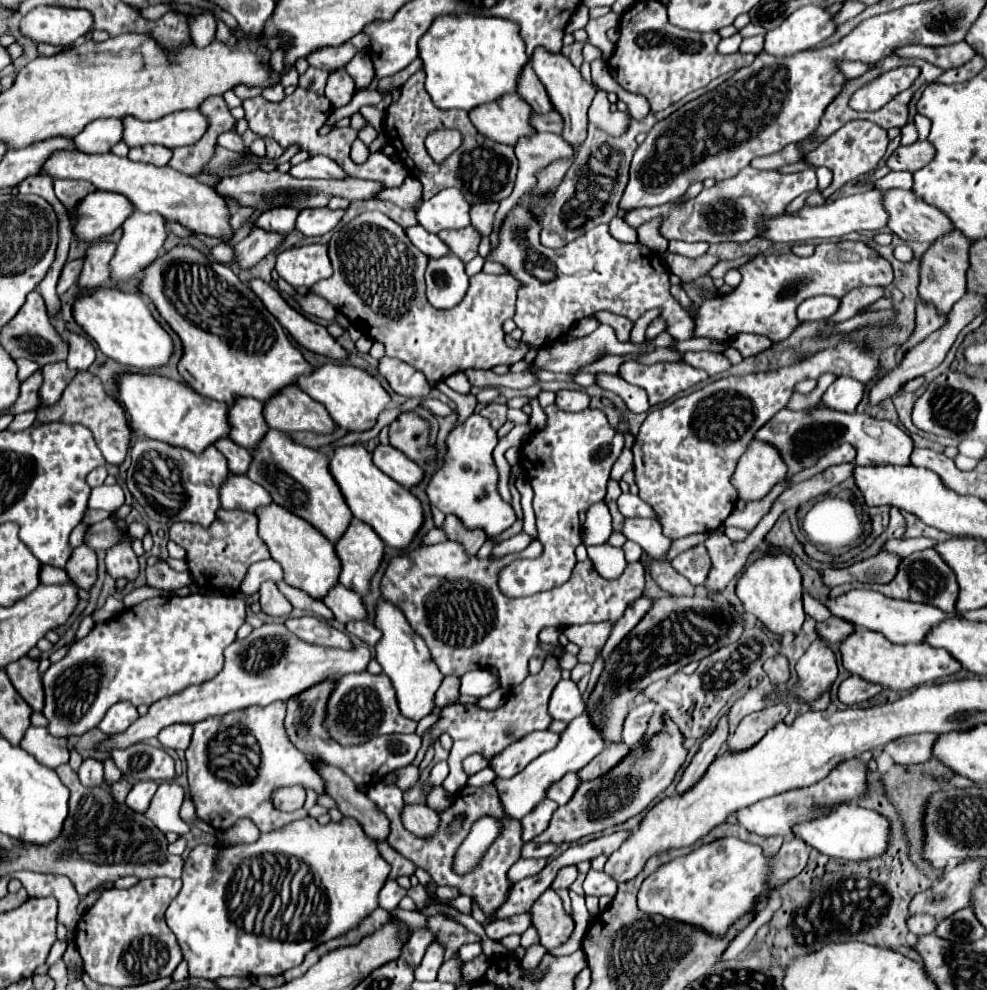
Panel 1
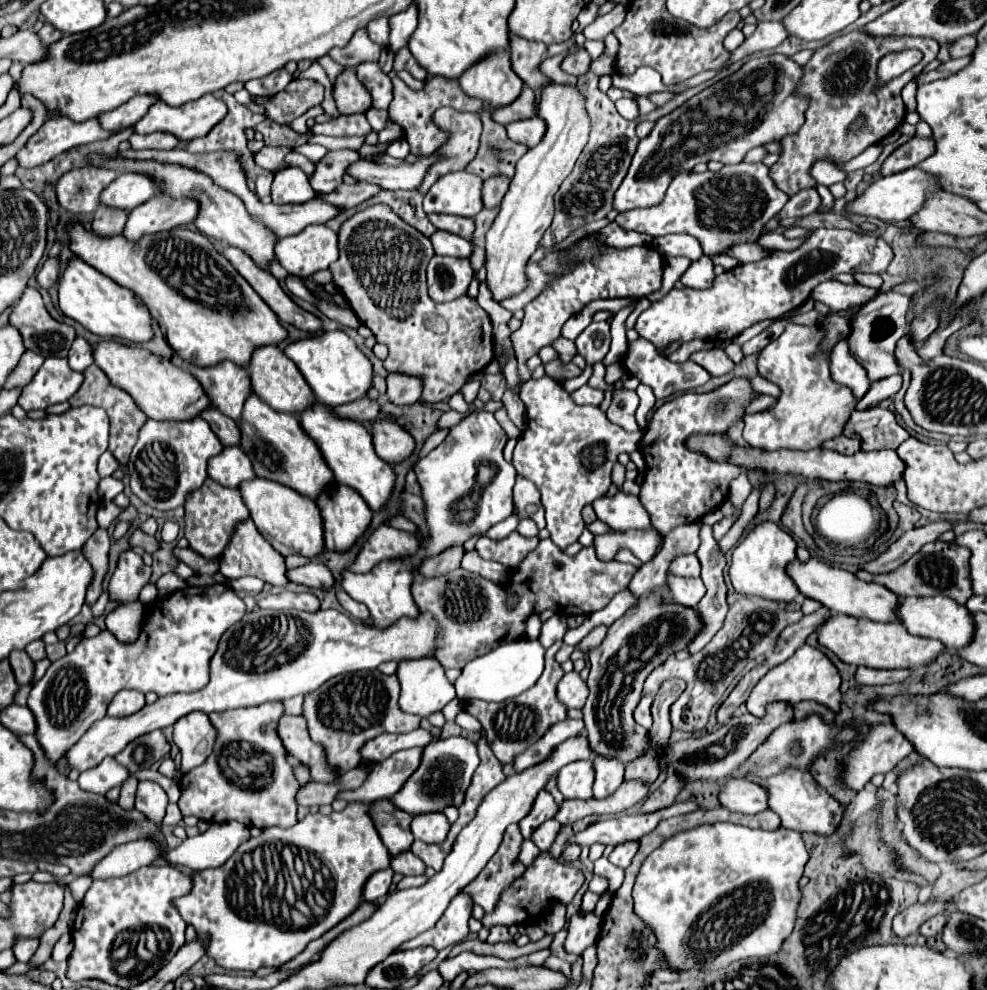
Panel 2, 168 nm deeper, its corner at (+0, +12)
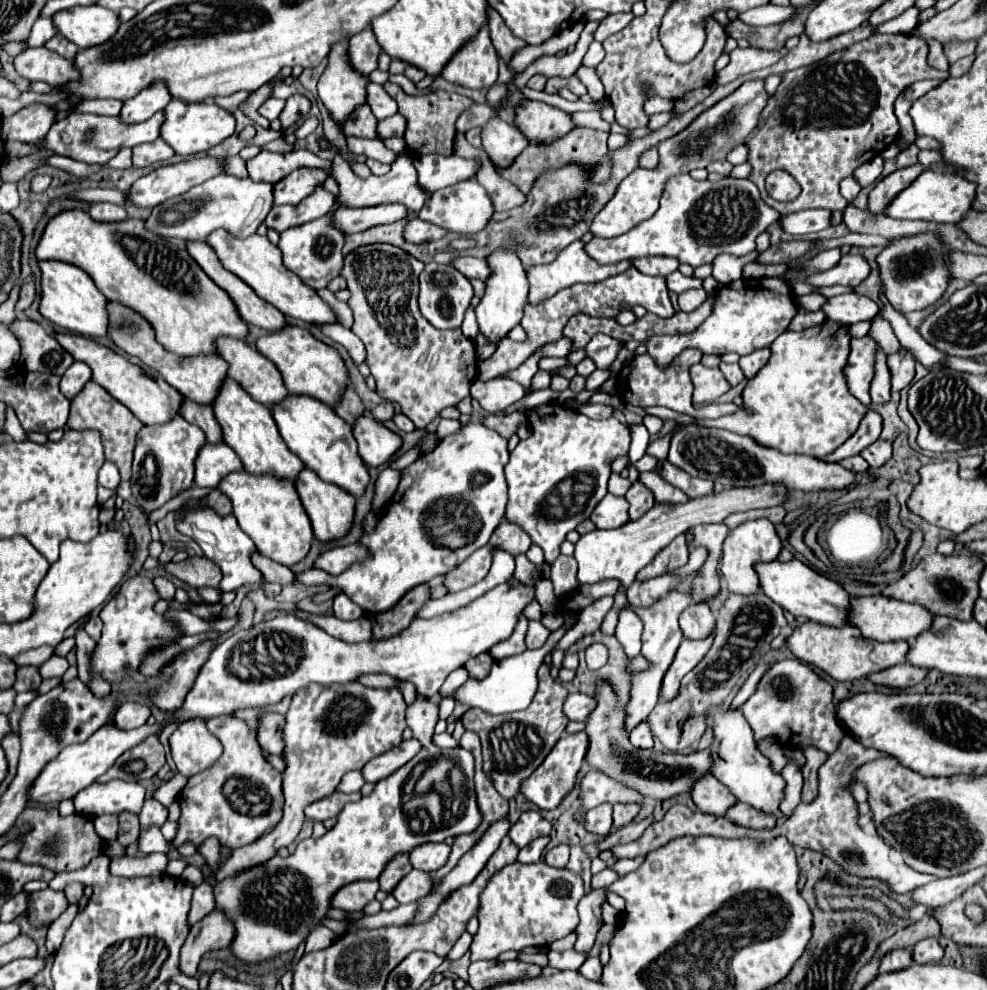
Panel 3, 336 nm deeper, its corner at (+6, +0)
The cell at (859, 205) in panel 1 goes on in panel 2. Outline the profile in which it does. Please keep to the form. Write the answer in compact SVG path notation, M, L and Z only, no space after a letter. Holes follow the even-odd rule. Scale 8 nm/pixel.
M910 168L910 170L902 170L896 174L890 174L886 178L880 178L876 182L872 182L862 194L858 194L854 200L850 200L846 204L846 212L848 214L860 214L860 216L868 216L868 218L878 218L878 220L892 220L892 222L900 222L906 220L908 216L912 216L920 206L922 206L922 196L926 190L938 190L940 186L934 182L934 176L918 170L918 168Z

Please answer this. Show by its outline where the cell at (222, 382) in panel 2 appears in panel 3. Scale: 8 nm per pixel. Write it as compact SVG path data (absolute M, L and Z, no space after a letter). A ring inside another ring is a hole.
M106 304L108 308L108 338L122 348L126 354L140 358L146 366L158 370L160 378L164 378L174 390L182 392L184 398L194 400L198 404L210 404L216 394L218 388L222 384L222 380L226 378L228 372L228 364L224 360L220 360L220 356L176 356L172 352L166 352L166 348L162 348L156 340L156 334L152 332L152 326L148 324L148 320L140 318L138 312L132 312L132 308L124 308L124 304Z

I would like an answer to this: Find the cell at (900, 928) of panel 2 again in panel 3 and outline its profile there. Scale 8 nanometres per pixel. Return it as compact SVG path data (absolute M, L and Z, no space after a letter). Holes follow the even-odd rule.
M894 950L882 958L880 972L898 972L898 970L904 970L908 966L912 966L910 950Z

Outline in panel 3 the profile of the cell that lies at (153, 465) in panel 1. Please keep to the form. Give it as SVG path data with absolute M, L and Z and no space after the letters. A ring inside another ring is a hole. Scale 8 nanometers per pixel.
M174 416L166 424L142 426L136 438L134 464L132 464L132 496L144 510L158 510L178 492L186 490L194 482L194 460L200 448L206 444L204 432L196 424L188 424L182 416Z

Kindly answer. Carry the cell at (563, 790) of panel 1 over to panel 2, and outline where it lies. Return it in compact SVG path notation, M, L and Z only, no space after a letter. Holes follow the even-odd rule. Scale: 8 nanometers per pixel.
M578 760L566 764L558 774L558 790L564 798L590 798L592 796L594 770L590 760Z

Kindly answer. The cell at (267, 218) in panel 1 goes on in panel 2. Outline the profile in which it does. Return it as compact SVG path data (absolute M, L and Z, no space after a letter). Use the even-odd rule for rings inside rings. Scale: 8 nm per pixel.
M286 168L274 174L272 202L274 204L304 204L314 198L314 190L306 174L298 168Z

